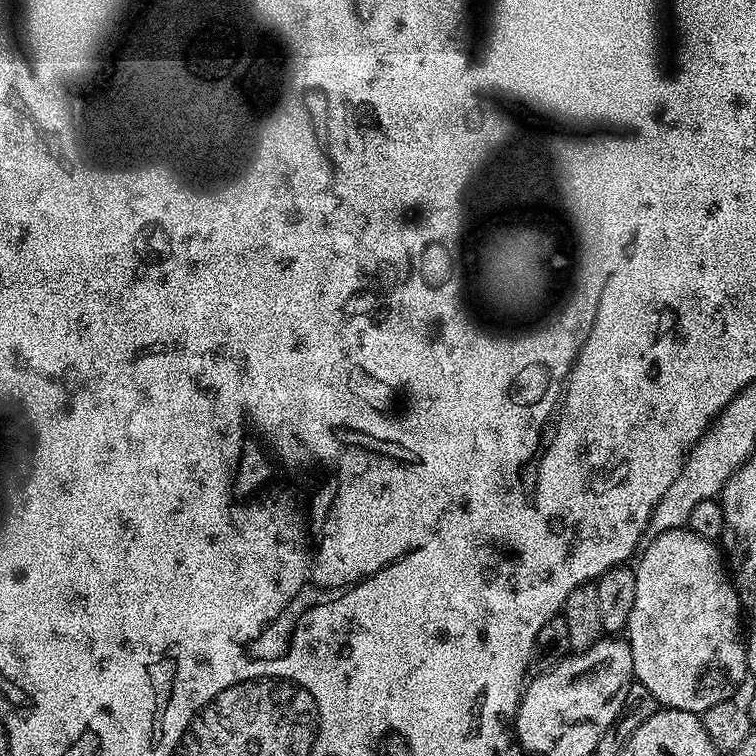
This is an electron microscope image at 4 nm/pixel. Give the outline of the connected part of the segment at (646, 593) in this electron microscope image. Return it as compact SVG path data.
M687 527L671 528L668 532L658 532L651 537L648 549L639 553L634 564L636 573L636 585L634 586L634 610L628 619L626 639L630 646L630 654L634 658L634 677L650 694L654 694L657 705L666 708L677 708L703 714L710 710L710 706L718 706L718 702L733 699L740 688L740 683L748 676L748 650L745 637L742 635L742 609L740 606L740 595L736 592L736 585L732 583L732 577L725 561L722 559L722 552L713 541L702 538L698 533L689 530Z

